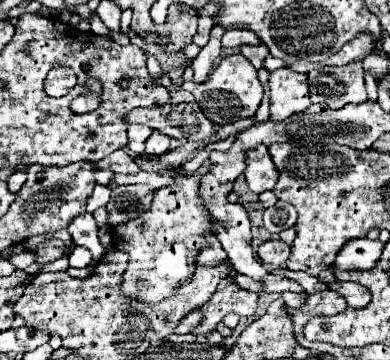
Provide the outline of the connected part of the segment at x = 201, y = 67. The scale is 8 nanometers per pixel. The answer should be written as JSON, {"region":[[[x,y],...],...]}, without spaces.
{"region":[[[213,26],[211,30],[211,38],[207,42],[207,46],[201,48],[201,52],[191,60],[191,68],[193,68],[193,82],[205,82],[209,72],[213,70],[213,62],[215,58],[221,54],[221,36],[223,36],[223,28],[221,26]]]}

